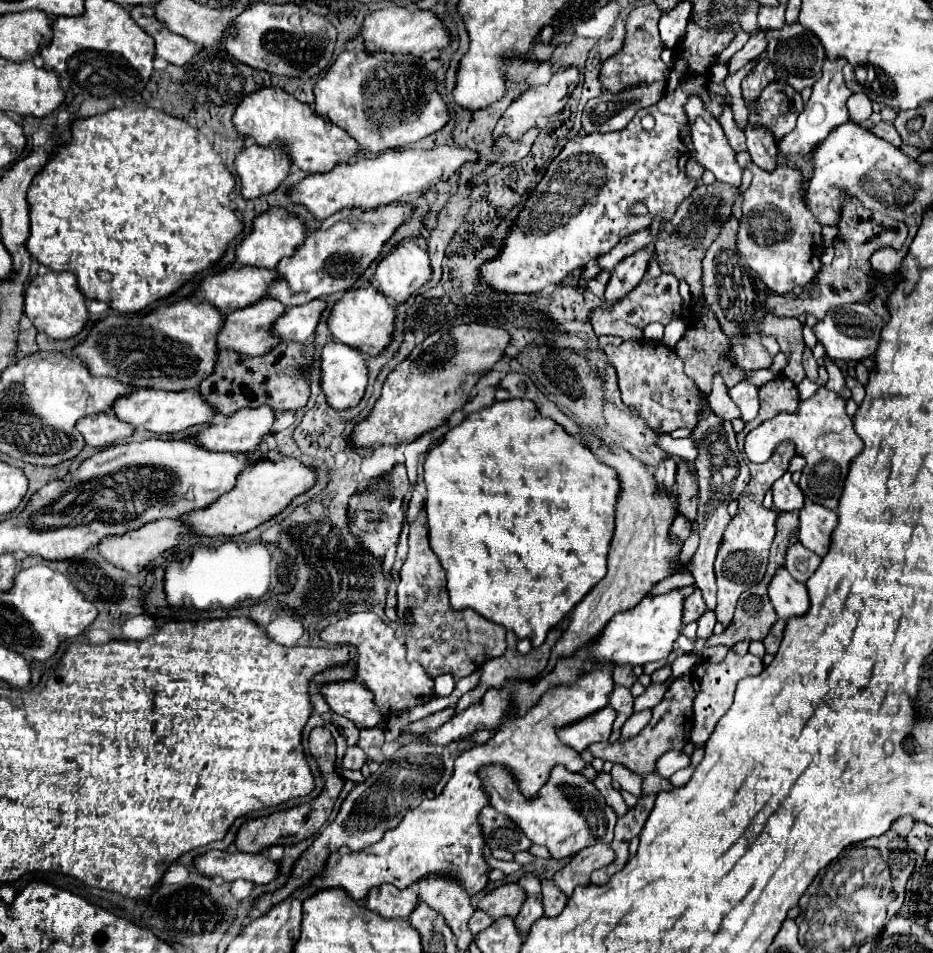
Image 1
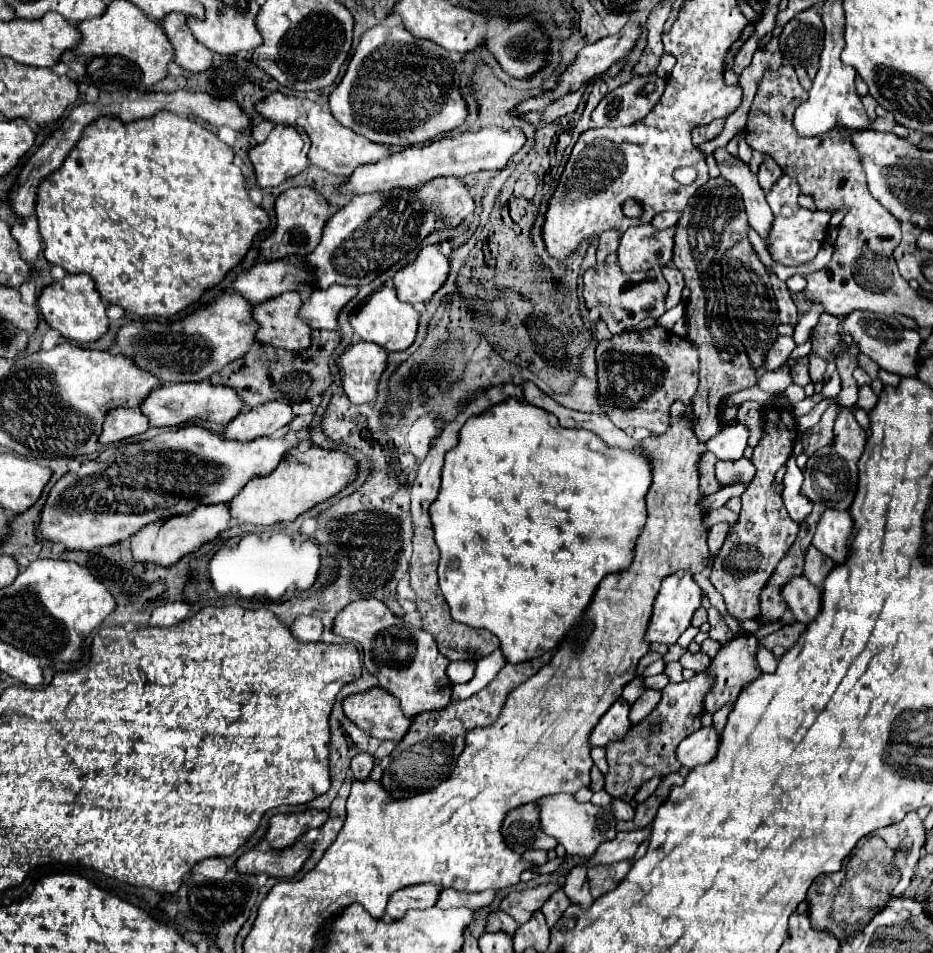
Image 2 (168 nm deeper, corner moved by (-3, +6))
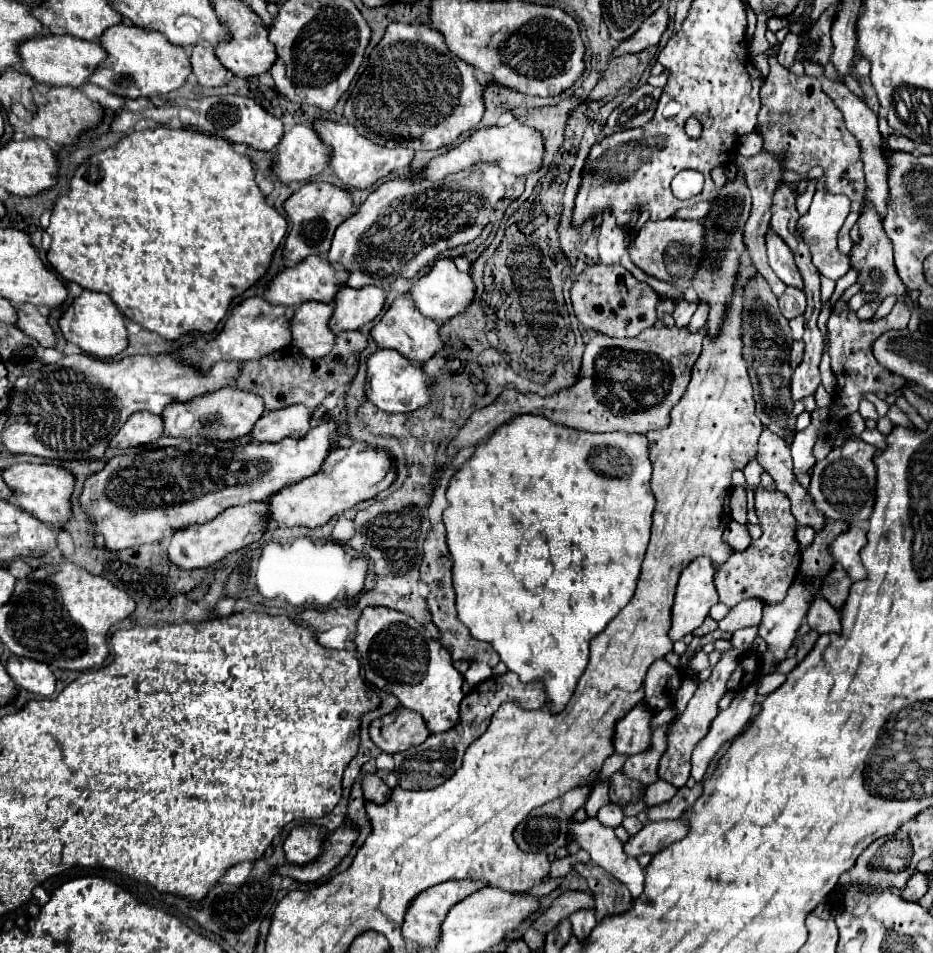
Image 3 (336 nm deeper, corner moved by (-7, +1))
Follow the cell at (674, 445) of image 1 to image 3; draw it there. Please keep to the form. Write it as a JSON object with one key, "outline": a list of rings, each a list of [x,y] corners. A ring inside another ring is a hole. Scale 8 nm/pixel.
{"outline":[[[525,414],[499,426],[499,430],[495,430],[487,442],[477,444],[473,454],[455,470],[449,482],[447,488],[449,506],[443,510],[443,522],[447,526],[447,546],[453,560],[457,618],[469,628],[475,640],[489,642],[501,656],[501,662],[511,672],[517,672],[523,682],[543,680],[547,690],[547,700],[551,702],[551,710],[559,712],[569,702],[589,662],[591,640],[605,630],[605,626],[619,614],[619,610],[631,600],[635,592],[645,550],[651,538],[651,514],[655,508],[655,496],[651,492],[651,474],[653,474],[653,464],[649,460],[649,442],[647,436],[643,434],[625,434],[625,432],[593,434],[553,424],[547,418]]]}

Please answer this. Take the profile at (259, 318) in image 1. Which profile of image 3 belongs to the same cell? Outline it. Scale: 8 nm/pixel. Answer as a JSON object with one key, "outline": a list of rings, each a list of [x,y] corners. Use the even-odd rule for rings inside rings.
{"outline":[[[325,302],[299,304],[289,324],[291,346],[301,350],[307,358],[323,358],[329,354],[335,342],[335,334],[329,330],[331,314],[333,306]]]}

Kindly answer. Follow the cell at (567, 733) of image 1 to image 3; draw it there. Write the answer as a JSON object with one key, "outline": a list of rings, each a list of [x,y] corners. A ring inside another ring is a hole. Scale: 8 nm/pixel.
{"outline":[[[639,702],[627,712],[615,728],[615,752],[617,754],[639,754],[651,744],[651,710],[647,702]]]}

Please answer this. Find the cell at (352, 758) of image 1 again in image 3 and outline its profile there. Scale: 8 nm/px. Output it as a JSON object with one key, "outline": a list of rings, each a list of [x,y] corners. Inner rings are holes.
{"outline":[[[363,774],[361,788],[363,788],[365,800],[369,802],[385,802],[391,796],[389,786],[377,774]]]}

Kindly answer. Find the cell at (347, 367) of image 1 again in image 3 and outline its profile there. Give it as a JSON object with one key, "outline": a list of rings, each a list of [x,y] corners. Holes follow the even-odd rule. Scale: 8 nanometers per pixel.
{"outline":[[[375,350],[367,360],[367,400],[383,412],[411,412],[429,404],[429,378],[395,350]]]}

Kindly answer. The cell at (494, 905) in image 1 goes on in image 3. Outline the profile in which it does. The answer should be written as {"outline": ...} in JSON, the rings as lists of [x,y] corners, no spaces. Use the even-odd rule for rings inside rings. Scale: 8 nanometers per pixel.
{"outline":[[[567,890],[567,892],[561,892],[553,902],[551,906],[541,914],[537,916],[531,926],[535,930],[539,930],[541,934],[547,934],[549,930],[553,930],[563,918],[569,918],[569,914],[577,912],[577,910],[583,910],[583,908],[593,908],[593,898],[587,894],[587,892],[577,892],[577,890]]]}

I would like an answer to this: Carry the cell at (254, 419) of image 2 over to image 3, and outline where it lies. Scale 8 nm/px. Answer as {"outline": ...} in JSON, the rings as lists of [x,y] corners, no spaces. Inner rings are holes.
{"outline":[[[287,406],[275,412],[265,412],[253,426],[253,442],[279,442],[283,438],[303,438],[309,430],[309,410],[305,406]]]}

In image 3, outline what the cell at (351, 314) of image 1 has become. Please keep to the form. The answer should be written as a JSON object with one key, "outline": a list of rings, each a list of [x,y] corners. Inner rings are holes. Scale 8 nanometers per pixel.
{"outline":[[[407,294],[393,300],[393,304],[385,312],[385,316],[371,328],[371,338],[375,340],[377,348],[393,348],[399,354],[403,354],[405,358],[417,360],[421,364],[427,362],[431,356],[435,356],[439,352],[439,348],[443,346],[443,342],[439,338],[439,326],[431,318],[419,314],[419,310],[413,306],[413,302]]]}

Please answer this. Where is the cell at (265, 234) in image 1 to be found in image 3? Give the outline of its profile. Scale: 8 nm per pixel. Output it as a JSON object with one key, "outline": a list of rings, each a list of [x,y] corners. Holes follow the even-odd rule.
{"outline":[[[307,182],[305,186],[301,186],[297,192],[293,192],[285,200],[283,210],[289,220],[289,238],[285,242],[283,256],[289,256],[289,266],[305,260],[311,254],[325,256],[331,246],[331,238],[333,238],[333,232],[337,230],[337,226],[345,218],[349,218],[351,214],[357,212],[349,192],[343,188],[337,188],[329,182]]]}

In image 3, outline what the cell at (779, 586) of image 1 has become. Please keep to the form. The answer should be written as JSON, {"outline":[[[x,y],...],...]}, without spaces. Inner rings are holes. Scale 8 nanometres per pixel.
{"outline":[[[815,596],[815,598],[811,600],[805,618],[807,618],[809,628],[815,630],[815,632],[819,632],[819,634],[839,632],[839,630],[841,630],[839,612],[837,612],[823,596]]]}

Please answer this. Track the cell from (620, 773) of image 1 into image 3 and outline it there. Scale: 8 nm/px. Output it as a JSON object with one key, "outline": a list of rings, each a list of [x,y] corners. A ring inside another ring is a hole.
{"outline":[[[657,780],[657,782],[653,782],[653,784],[647,788],[647,792],[645,792],[647,808],[651,808],[651,806],[655,806],[655,804],[661,804],[661,802],[671,800],[671,798],[675,796],[675,792],[677,792],[677,788],[675,788],[675,786],[671,786],[671,784],[669,784],[669,782],[665,782],[665,780]]]}

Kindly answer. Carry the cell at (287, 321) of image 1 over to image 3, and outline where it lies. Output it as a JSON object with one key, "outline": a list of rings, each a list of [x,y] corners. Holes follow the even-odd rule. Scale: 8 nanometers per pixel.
{"outline":[[[343,286],[337,290],[333,298],[333,316],[331,316],[331,332],[339,334],[343,330],[357,330],[365,322],[371,322],[383,308],[385,288],[379,286],[363,286],[349,288]]]}

